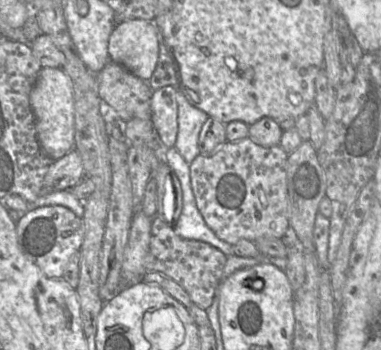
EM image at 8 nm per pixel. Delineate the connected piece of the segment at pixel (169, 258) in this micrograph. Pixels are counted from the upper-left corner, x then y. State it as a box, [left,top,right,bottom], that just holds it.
[145,216,227,310]

